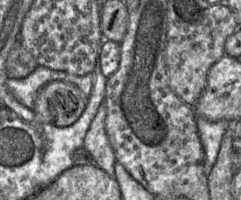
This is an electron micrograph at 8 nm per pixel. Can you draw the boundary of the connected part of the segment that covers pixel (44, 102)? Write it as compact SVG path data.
M52 81L37 92L32 111L40 122L65 127L81 116L86 102L83 93L74 84Z

